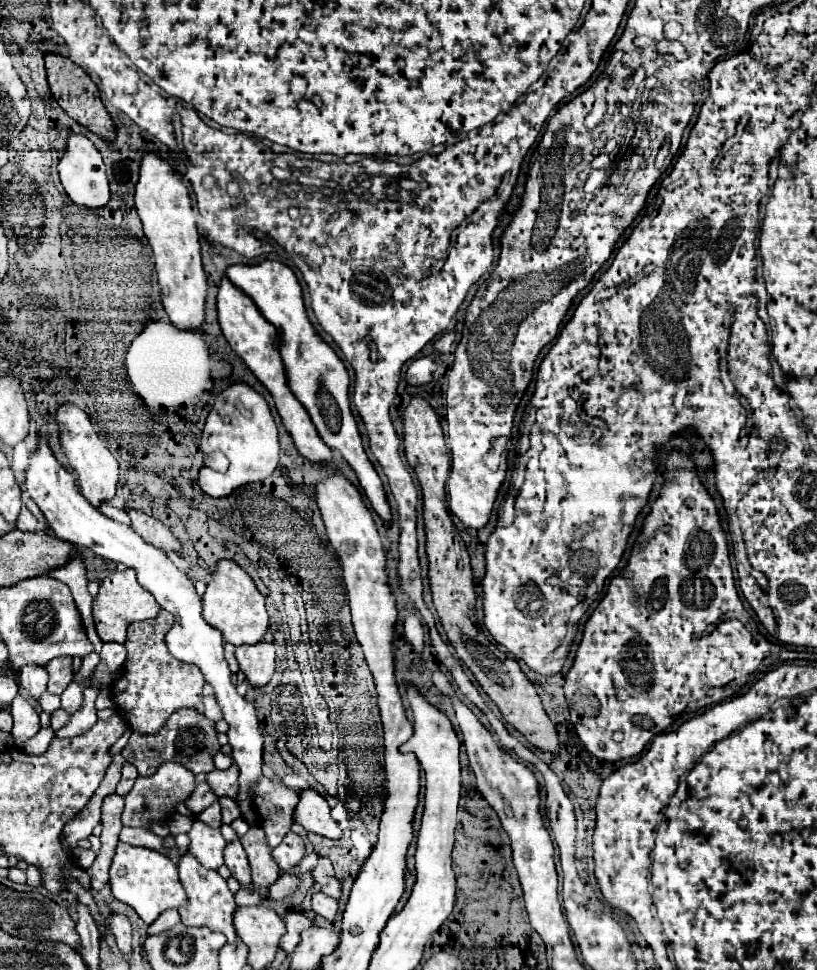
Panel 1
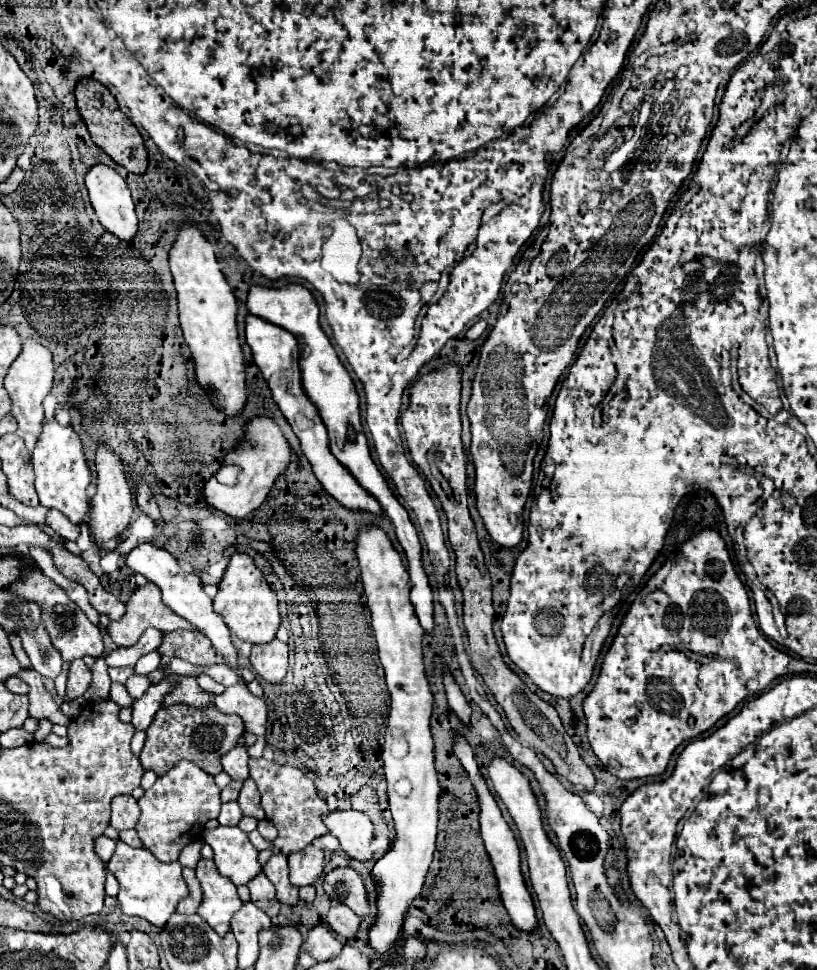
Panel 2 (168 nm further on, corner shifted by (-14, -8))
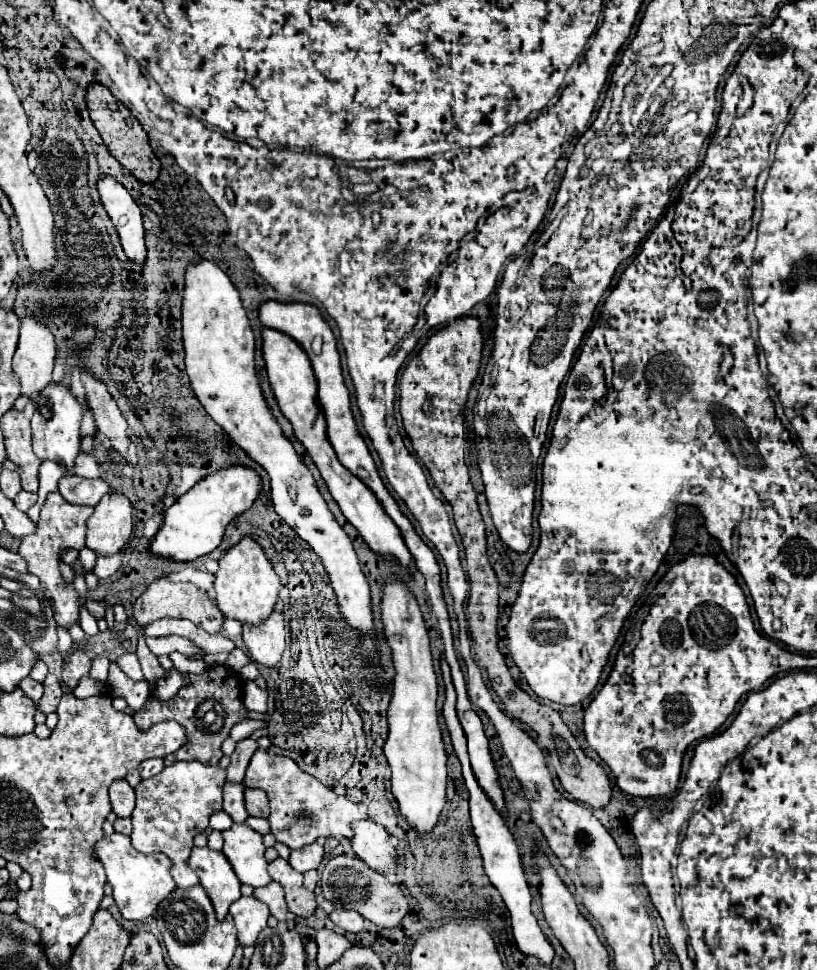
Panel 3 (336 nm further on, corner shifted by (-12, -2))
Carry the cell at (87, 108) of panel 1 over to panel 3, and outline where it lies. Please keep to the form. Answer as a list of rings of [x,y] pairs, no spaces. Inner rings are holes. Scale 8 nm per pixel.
[[[90,85],[88,87],[88,95],[86,95],[86,103],[90,109],[90,117],[96,125],[96,129],[100,131],[108,151],[140,181],[140,183],[154,183],[160,175],[160,161],[154,155],[150,143],[148,143],[148,135],[142,129],[142,125],[138,123],[138,119],[130,113],[130,109],[124,105],[102,85]]]

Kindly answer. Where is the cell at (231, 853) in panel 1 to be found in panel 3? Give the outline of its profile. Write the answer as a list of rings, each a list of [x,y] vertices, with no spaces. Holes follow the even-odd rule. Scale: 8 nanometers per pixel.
[[[272,881],[272,883],[266,885],[266,887],[256,887],[256,889],[254,889],[254,897],[260,899],[262,903],[266,903],[266,905],[270,907],[270,913],[272,913],[280,923],[286,921],[286,917],[288,917],[288,907],[286,907],[284,891],[282,891],[280,883]]]

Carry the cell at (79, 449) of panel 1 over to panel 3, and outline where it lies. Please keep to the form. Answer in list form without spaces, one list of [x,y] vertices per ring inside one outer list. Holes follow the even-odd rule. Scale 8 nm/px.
[[[122,493],[104,495],[86,525],[86,547],[98,557],[114,555],[132,537],[132,505]]]

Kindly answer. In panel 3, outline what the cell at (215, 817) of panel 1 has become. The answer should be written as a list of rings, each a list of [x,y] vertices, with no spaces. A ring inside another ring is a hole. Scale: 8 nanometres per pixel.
[[[224,783],[224,811],[232,817],[234,823],[244,823],[248,813],[244,807],[244,785],[242,783]]]

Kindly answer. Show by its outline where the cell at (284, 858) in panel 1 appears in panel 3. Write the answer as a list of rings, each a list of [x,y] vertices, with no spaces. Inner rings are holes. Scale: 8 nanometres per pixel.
[[[310,843],[306,847],[300,847],[296,851],[292,851],[290,855],[290,865],[300,871],[300,873],[306,873],[310,869],[318,869],[320,863],[324,859],[324,849],[318,845],[318,843]]]

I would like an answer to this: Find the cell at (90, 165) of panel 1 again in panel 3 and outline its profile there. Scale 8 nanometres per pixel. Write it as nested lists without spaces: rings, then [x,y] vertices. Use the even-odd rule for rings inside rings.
[[[106,177],[104,181],[100,181],[98,191],[112,223],[118,229],[124,253],[132,263],[144,265],[146,243],[144,243],[144,225],[140,207],[114,177]]]

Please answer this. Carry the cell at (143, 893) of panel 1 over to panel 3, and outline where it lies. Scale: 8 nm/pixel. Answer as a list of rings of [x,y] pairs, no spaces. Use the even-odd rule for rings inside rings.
[[[112,833],[110,837],[102,837],[96,843],[94,857],[104,865],[108,883],[112,887],[112,897],[122,917],[128,921],[140,921],[140,919],[150,917],[158,909],[158,903],[166,899],[166,895],[170,895],[170,891],[174,891],[176,887],[170,875],[170,859],[166,859],[166,855],[162,853],[150,853],[150,855],[138,853],[130,845],[128,835]]]

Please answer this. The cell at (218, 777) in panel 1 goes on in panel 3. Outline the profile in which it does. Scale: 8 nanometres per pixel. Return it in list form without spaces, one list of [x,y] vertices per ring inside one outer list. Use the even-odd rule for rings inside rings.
[[[246,789],[244,799],[246,799],[246,809],[252,817],[264,817],[266,819],[270,815],[268,797],[262,789]]]

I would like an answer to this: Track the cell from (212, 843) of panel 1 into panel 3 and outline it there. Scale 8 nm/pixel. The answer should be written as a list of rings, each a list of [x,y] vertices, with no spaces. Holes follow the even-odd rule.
[[[234,823],[232,829],[222,831],[224,837],[224,853],[240,879],[240,883],[252,885],[252,887],[264,887],[272,879],[266,871],[268,861],[264,857],[264,843],[262,835],[258,835],[254,829],[242,823]]]

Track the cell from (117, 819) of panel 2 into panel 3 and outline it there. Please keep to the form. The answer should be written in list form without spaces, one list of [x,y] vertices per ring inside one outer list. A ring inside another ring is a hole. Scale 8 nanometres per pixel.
[[[118,779],[110,785],[110,801],[112,811],[118,817],[130,817],[134,811],[134,789],[128,785],[126,779]]]

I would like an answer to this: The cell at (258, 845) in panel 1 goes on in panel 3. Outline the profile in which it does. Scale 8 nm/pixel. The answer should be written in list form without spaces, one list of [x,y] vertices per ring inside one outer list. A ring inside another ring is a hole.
[[[280,857],[268,865],[268,873],[274,881],[278,881],[284,887],[290,913],[294,913],[296,917],[302,917],[302,919],[314,915],[316,899],[314,899],[314,893],[304,887],[302,873],[294,871],[290,867],[290,863]]]

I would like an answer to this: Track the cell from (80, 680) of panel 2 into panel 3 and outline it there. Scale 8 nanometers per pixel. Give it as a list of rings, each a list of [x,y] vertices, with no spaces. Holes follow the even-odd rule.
[[[74,651],[68,655],[68,659],[64,661],[64,673],[62,673],[62,681],[74,689],[78,685],[78,681],[88,675],[90,671],[90,659],[86,657],[84,651]]]

